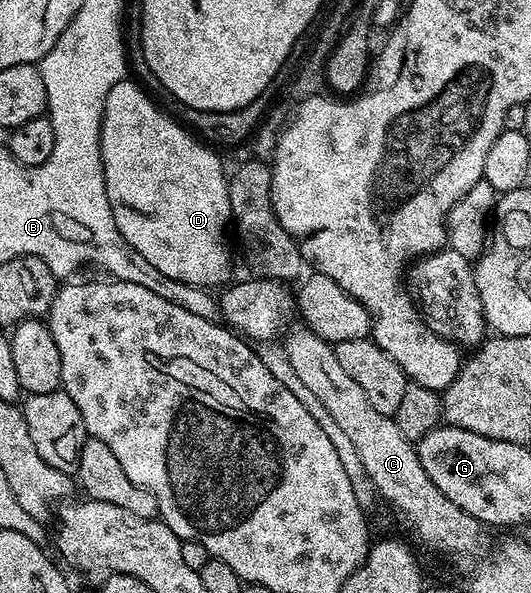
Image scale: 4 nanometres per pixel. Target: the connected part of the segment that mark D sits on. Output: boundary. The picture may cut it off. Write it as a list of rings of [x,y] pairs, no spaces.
[[[130,82],[112,85],[108,101],[104,101],[100,129],[104,181],[108,201],[112,205],[112,217],[116,217],[116,229],[120,229],[124,241],[128,241],[128,245],[132,245],[132,249],[136,249],[144,261],[160,269],[164,277],[172,277],[172,281],[184,281],[184,285],[221,288],[232,279],[230,243],[226,240],[226,227],[228,231],[232,223],[228,171],[222,168],[217,150],[191,134],[181,122],[178,124],[164,112],[158,111],[157,105],[136,84]]]

